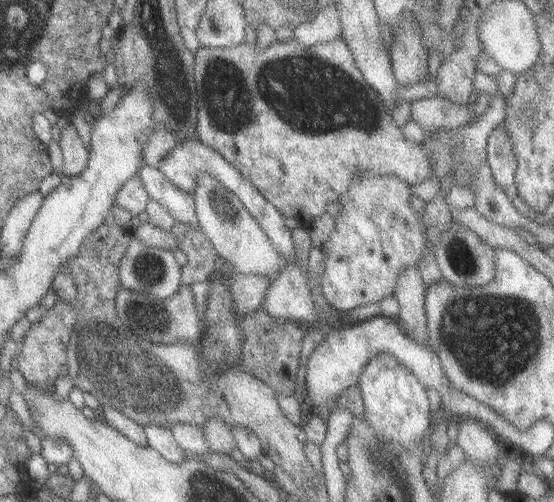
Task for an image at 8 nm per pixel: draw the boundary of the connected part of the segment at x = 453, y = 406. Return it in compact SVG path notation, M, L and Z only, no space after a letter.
M375 313L347 329L341 327L332 329L312 350L309 359L305 361L305 371L303 371L305 388L302 400L305 400L316 412L325 413L328 401L342 396L345 389L351 389L358 385L359 376L361 376L366 362L378 353L388 353L394 357L394 360L409 371L409 374L417 379L424 389L435 389L441 399L440 407L445 415L453 418L465 413L478 417L479 411L483 407L473 397L450 389L446 384L443 371L441 371L438 357L432 350L403 334L398 328L398 324L391 323L387 316Z

